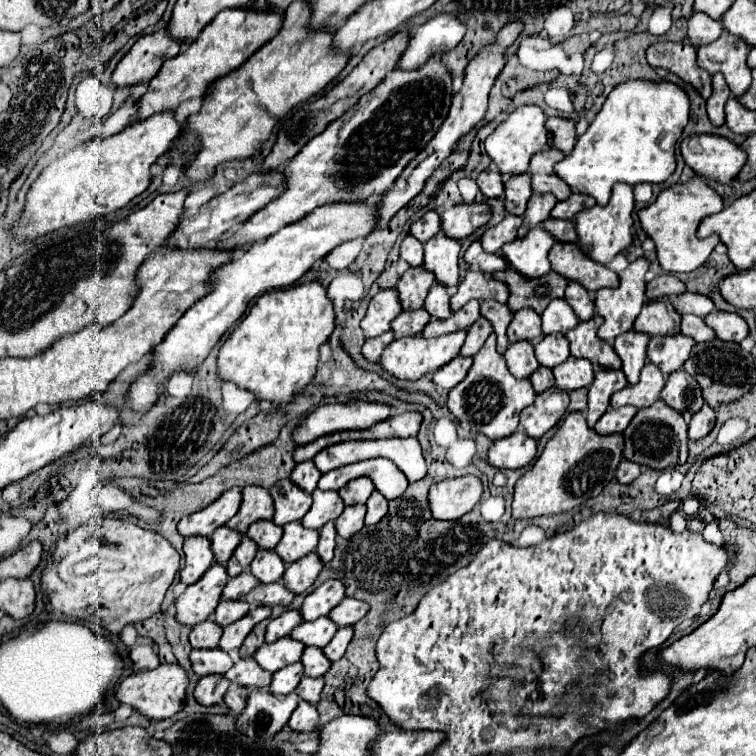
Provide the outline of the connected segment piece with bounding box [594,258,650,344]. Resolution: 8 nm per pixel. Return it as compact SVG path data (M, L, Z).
M638 258L634 262L628 264L626 270L622 270L618 274L620 278L620 286L618 288L602 288L594 294L594 306L596 312L604 318L604 324L598 328L598 338L604 342L612 342L616 336L632 330L632 324L636 320L636 316L640 314L642 306L644 306L644 292L646 292L646 282L644 282L644 274L648 270L648 260L646 258Z

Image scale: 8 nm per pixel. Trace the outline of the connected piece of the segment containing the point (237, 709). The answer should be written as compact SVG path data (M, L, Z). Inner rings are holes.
M230 684L226 696L224 696L224 702L228 706L230 712L234 714L240 714L244 710L244 704L246 704L246 698L248 698L248 688L238 688L236 684Z

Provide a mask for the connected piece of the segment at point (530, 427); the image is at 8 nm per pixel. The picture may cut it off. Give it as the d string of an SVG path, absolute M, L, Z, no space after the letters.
M550 388L538 394L534 404L520 412L520 430L536 440L542 438L566 414L568 402L568 394L560 392L558 388Z

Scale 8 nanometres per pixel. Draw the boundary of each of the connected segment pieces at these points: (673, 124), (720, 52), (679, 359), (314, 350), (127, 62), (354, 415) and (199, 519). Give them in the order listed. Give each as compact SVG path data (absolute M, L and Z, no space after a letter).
M628 80L610 92L586 134L578 138L572 154L554 166L554 174L564 180L572 192L596 198L598 206L608 204L616 182L630 186L640 182L660 184L676 168L674 144L688 124L688 112L688 96L676 84Z
M722 34L712 44L698 48L696 62L708 74L716 74L716 72L724 74L724 80L730 92L738 98L750 88L750 82L752 82L750 68L746 64L748 52L750 48L742 40Z
M684 334L652 336L646 356L648 356L648 362L656 364L662 374L670 374L684 366L694 344L696 342Z
M306 282L290 286L286 290L276 290L262 294L250 308L248 316L238 324L238 328L228 336L218 354L218 372L226 382L234 382L258 396L258 400L270 402L290 402L296 390L304 390L306 384L316 374L316 364L320 360L320 346L330 338L336 328L336 316L332 300L326 296L326 288L320 282Z
M166 28L140 36L130 52L120 60L112 74L116 86L134 86L138 82L152 80L166 58L174 58L182 48L182 42L172 38Z
M352 400L346 404L324 404L304 418L304 422L294 430L292 442L296 446L304 446L326 434L344 430L366 430L372 424L386 420L390 412L392 410L388 406L362 400Z
M232 488L228 492L224 492L224 496L220 496L214 504L210 504L208 508L192 514L192 516L184 516L178 522L178 532L188 538L188 536L212 536L212 532L220 526L224 526L240 508L240 488Z

